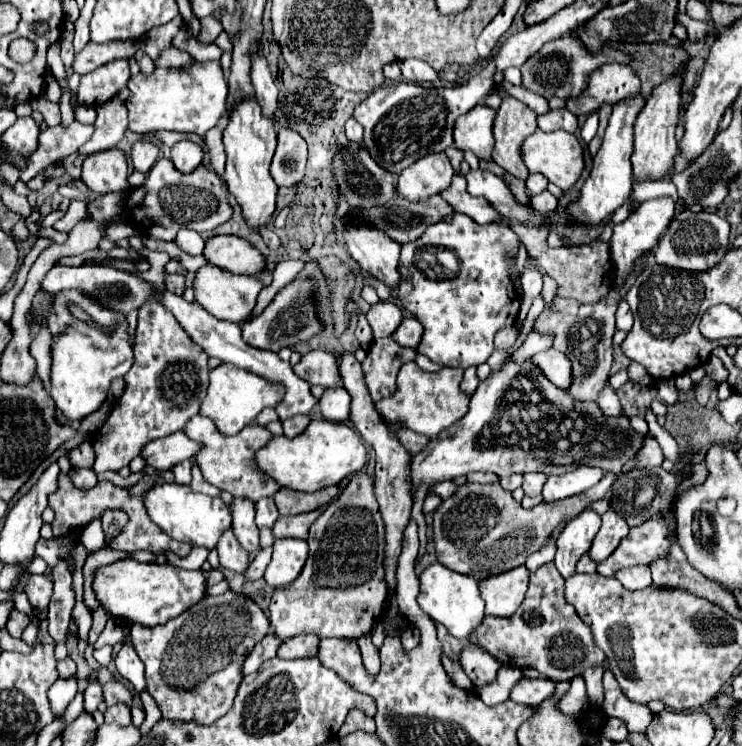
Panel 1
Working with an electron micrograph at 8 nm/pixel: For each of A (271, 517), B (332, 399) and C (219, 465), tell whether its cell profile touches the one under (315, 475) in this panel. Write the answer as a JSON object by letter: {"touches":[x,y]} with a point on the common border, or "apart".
{"A":"apart","B":{"touches":[335,421]},"C":{"touches":[264,470]}}

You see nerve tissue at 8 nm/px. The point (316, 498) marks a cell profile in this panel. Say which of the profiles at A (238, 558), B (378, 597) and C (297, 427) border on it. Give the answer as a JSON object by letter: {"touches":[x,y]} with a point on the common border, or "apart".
{"A":"apart","B":{"touches":[334,498]},"C":"apart"}

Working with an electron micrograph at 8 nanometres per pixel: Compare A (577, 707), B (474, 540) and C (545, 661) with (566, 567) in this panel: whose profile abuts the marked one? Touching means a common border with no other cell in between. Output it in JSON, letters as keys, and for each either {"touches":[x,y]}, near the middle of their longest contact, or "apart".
{"A":"apart","B":{"touches":[577,515]},"C":{"touches":[558,570]}}

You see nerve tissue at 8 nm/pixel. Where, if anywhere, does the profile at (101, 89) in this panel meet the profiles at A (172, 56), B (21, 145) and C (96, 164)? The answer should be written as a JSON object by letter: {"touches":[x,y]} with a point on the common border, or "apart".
{"A":"apart","B":"apart","C":"apart"}

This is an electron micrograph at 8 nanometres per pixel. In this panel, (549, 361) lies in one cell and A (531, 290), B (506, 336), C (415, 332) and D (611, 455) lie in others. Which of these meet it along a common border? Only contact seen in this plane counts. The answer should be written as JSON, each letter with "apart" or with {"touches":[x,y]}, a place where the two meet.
{"A":"apart","B":"apart","C":"apart","D":{"touches":[546,376]}}

